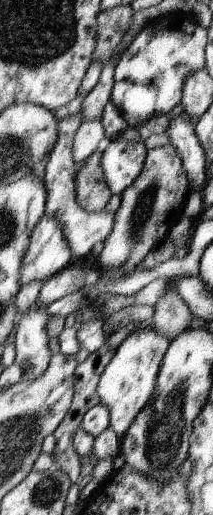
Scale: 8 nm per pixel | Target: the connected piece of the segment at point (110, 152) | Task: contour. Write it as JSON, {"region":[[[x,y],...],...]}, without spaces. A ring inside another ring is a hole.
{"region":[[[120,136],[108,143],[101,167],[111,194],[120,195],[140,176],[148,151],[141,142],[128,142]]]}

